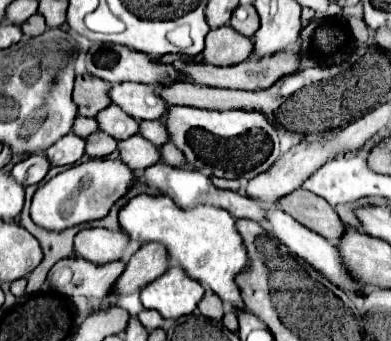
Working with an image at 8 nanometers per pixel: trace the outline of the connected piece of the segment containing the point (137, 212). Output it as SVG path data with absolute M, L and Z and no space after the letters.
M139 194L117 212L117 222L121 232L141 246L149 242L161 242L167 248L171 264L181 266L191 278L203 286L209 286L225 304L243 308L235 274L245 268L247 252L239 232L235 230L235 218L227 210L207 204L181 208L167 196Z

